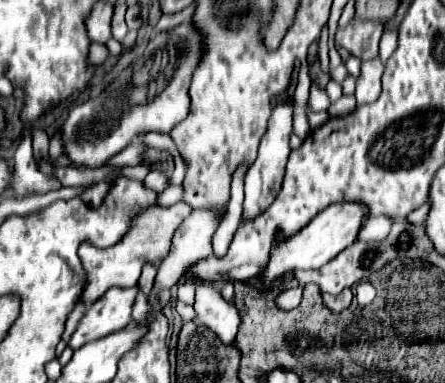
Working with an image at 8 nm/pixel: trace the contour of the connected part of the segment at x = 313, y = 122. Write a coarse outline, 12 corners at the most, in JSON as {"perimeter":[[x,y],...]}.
{"perimeter":[[305,105],[311,127],[319,127],[329,119],[327,111],[313,111]]}

